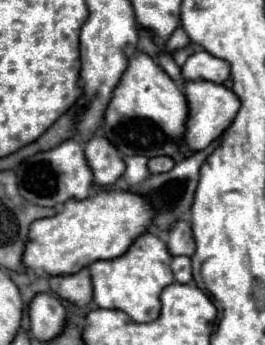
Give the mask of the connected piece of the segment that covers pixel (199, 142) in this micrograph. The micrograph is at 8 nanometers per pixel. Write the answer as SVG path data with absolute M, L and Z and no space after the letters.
M192 80L186 82L186 100L190 106L190 114L188 114L188 128L186 128L186 144L192 150L204 150L212 140L216 140L234 120L238 108L240 108L240 100L238 96L224 84L216 84L210 80Z

